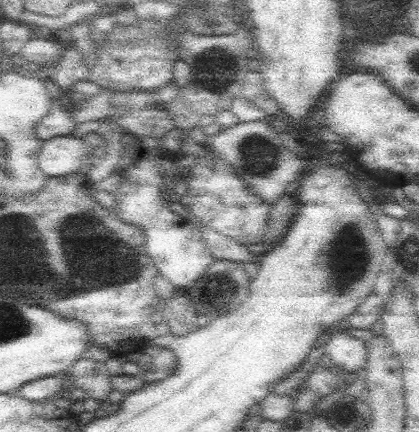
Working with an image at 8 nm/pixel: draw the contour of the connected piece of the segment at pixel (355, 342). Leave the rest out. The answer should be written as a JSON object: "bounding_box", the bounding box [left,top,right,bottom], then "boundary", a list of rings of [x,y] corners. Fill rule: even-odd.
{"bounding_box":[323,328,368,374],"boundary":[[[347,328],[334,331],[323,347],[334,364],[346,372],[361,374],[366,369],[368,342],[348,334]]]}

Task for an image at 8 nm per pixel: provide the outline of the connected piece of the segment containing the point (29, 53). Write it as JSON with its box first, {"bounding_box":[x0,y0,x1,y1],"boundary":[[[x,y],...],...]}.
{"bounding_box":[21,36,76,70],"boundary":[[[34,36],[30,42],[24,44],[21,53],[25,63],[42,65],[51,70],[60,63],[62,56],[67,52],[66,48],[76,48],[75,43],[67,37],[64,41],[59,41],[56,36],[50,39]]]}

